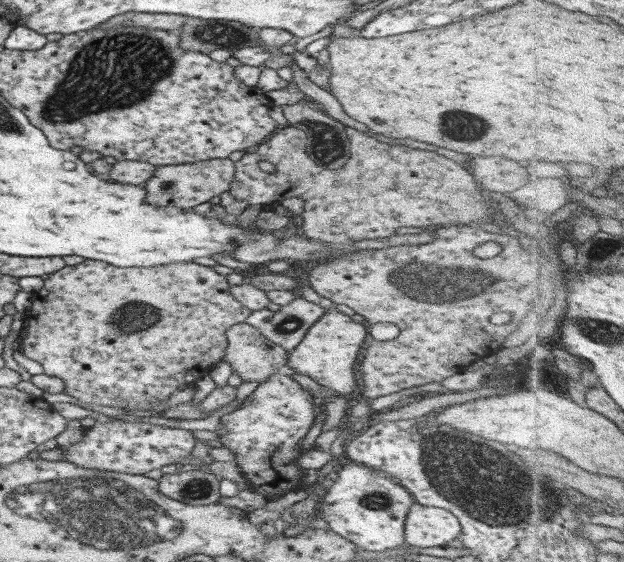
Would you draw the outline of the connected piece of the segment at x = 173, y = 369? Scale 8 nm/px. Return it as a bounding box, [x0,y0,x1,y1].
[19,259,252,408]

